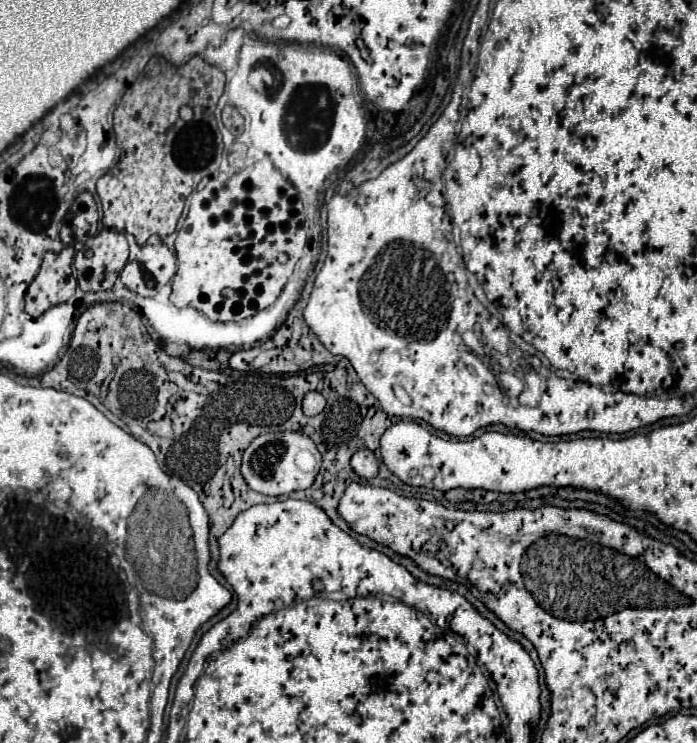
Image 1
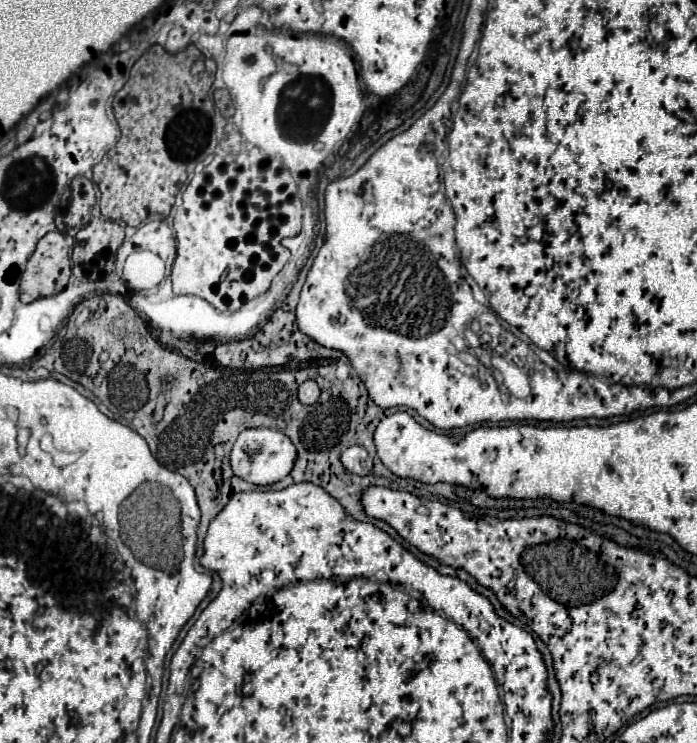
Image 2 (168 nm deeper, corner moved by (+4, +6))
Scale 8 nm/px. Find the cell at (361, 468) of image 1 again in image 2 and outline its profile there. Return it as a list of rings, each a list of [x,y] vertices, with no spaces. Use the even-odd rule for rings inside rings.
[[[350,445],[348,449],[344,449],[340,455],[340,461],[344,469],[354,475],[368,475],[372,471],[372,457],[360,445]]]

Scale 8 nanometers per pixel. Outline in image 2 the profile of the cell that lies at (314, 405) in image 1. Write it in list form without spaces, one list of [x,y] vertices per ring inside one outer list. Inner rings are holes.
[[[304,381],[304,383],[300,385],[300,389],[298,389],[298,399],[300,399],[302,403],[312,405],[312,403],[318,401],[318,397],[320,397],[320,389],[318,389],[316,381]]]

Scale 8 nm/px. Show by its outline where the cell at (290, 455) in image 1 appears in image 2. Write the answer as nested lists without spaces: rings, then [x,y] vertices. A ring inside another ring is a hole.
[[[244,429],[238,435],[230,453],[232,471],[240,479],[250,481],[254,485],[272,485],[280,481],[292,471],[294,459],[296,459],[296,449],[292,441],[278,429]]]

